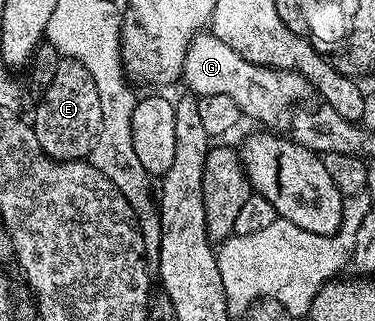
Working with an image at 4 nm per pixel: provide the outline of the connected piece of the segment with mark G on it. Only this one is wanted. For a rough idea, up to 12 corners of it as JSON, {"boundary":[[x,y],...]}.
{"boundary":[[210,31],[187,49],[182,84],[229,95],[275,127],[312,96],[299,73],[254,65]]}

